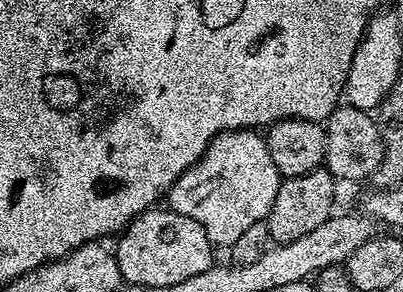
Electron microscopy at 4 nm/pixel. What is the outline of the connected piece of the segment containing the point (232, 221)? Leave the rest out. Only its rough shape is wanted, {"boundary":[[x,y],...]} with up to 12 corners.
{"boundary":[[253,129],[217,133],[169,191],[211,245],[269,217],[283,180]]}

